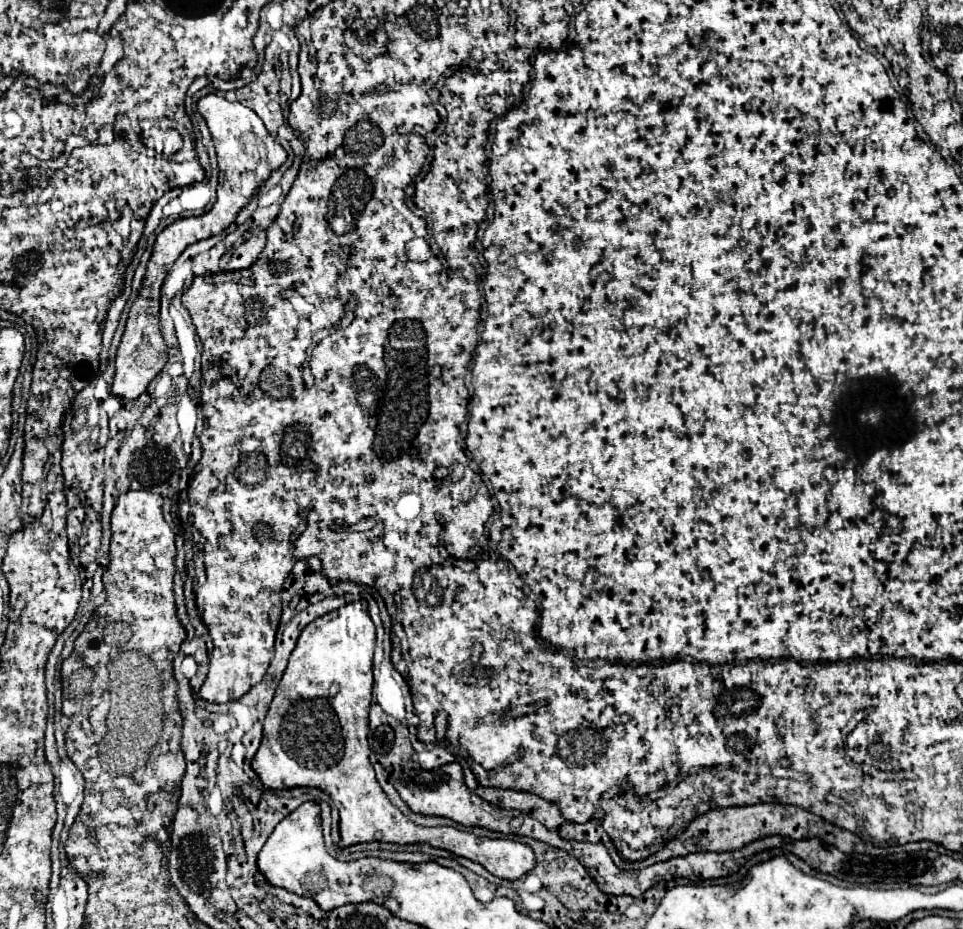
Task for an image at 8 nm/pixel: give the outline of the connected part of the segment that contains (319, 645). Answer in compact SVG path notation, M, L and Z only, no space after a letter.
M351 602L345 604L333 612L327 612L325 616L315 618L311 624L305 626L301 632L297 646L289 658L287 670L277 686L275 698L271 702L271 708L267 712L265 724L263 724L263 740L261 746L251 762L251 768L259 776L265 788L295 788L295 786L313 786L323 792L327 792L337 808L339 808L339 830L341 830L341 842L339 846L351 846L359 842L395 842L395 844L413 844L423 842L437 848L445 848L457 856L469 858L473 862L479 862L485 866L493 876L517 880L525 876L529 870L535 868L535 854L529 846L507 840L507 838L483 838L475 836L471 832L463 832L457 828L425 828L417 826L411 820L407 820L387 798L387 794L381 790L375 770L369 762L369 706L372 701L373 672L373 648L375 648L375 626L367 612L367 602Z

